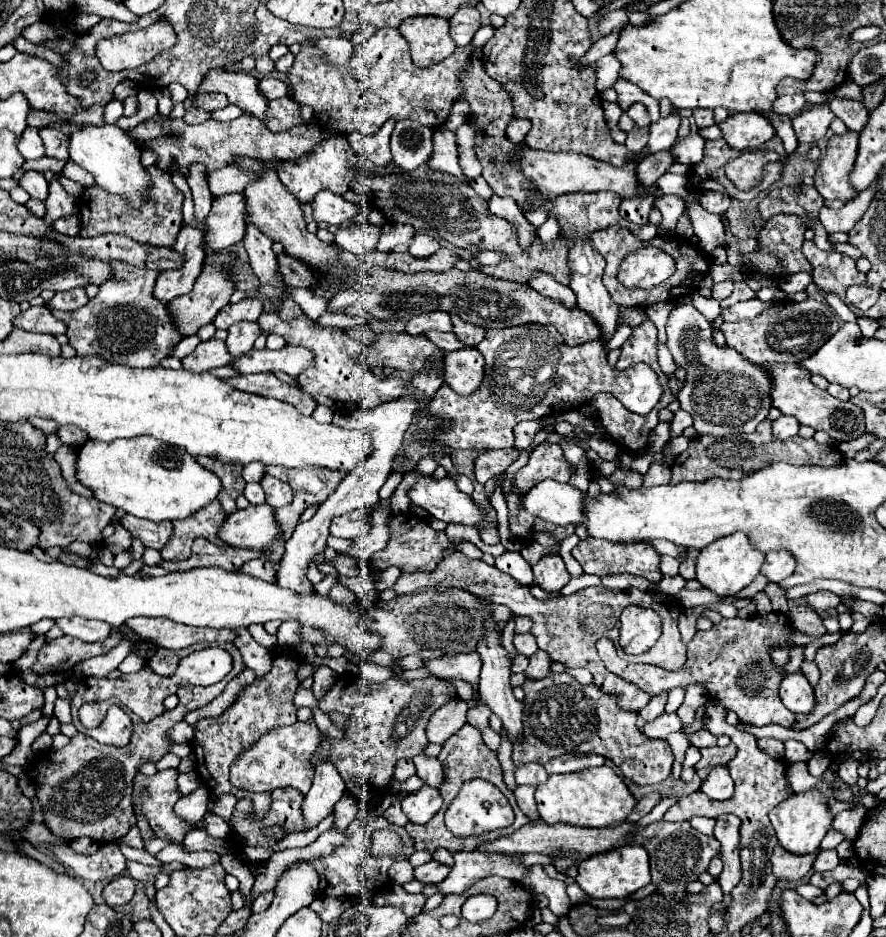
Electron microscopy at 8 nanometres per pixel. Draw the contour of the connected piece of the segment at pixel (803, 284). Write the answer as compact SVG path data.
M800 272L795 275L782 277L779 280L779 287L788 294L805 291L812 282L811 273Z

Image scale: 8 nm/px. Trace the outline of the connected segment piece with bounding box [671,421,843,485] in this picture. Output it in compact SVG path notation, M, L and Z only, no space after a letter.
M763 421L757 425L757 429L751 435L729 435L729 437L713 437L713 435L697 435L689 441L689 447L685 453L681 453L673 465L671 465L671 485L677 485L681 481L687 483L699 483L711 477L721 479L741 479L745 475L755 473L761 467L767 467L771 463L785 461L791 465L819 465L819 467L833 467L843 461L837 447L821 445L815 439L801 439L791 437L787 441L779 441L771 433L771 421Z

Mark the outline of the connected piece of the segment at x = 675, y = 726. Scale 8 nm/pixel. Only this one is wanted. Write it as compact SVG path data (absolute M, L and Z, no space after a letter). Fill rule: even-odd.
M663 713L653 721L647 721L641 727L641 733L651 737L651 739L665 739L669 733L679 731L681 729L681 719L677 717L677 713Z

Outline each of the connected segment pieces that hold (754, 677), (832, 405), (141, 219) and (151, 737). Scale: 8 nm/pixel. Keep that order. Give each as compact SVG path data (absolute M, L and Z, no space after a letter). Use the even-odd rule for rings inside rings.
M769 613L769 615L755 615L749 619L723 619L721 623L713 625L709 631L697 631L693 641L689 643L687 665L681 671L663 671L655 665L637 665L621 661L615 645L609 639L597 641L597 651L605 667L623 677L625 681L637 685L641 691L649 695L659 695L661 691L669 691L673 687L687 687L695 681L701 681L709 695L725 705L725 709L735 711L739 721L751 723L757 727L777 723L783 727L791 727L789 711L783 709L779 701L779 677L787 673L785 669L773 665L769 649L771 647L789 647L787 635L791 627L783 613Z
M769 363L761 365L771 377L771 405L783 415L793 415L801 425L809 425L815 431L825 431L835 441L851 441L863 435L863 411L851 401L839 401L827 391L811 383L811 373L797 363Z
M149 167L147 169L153 181L151 189L151 201L143 205L143 209L127 209L119 201L119 197L111 197L111 193L103 193L97 185L87 187L83 195L79 197L79 215L81 215L81 233L79 237L97 237L105 233L117 233L117 235L127 235L137 243L147 243L155 247L171 247L175 243L175 237L179 229L183 227L183 193L171 183L171 175L167 171L161 171L159 167Z
M225 643L223 647L233 657L233 669L227 673L227 677L221 683L215 683L209 687L183 685L179 689L179 705L173 711L165 711L163 715L155 717L155 721L147 725L143 725L137 715L124 707L133 723L133 735L129 745L125 747L99 745L89 735L77 733L75 737L71 737L71 741L63 749L49 749L43 755L39 753L29 761L29 771L33 773L37 801L45 817L45 827L53 833L53 837L67 839L67 841L89 837L103 845L107 841L117 841L129 831L129 827L135 823L135 815L131 807L133 779L141 771L141 765L147 761L153 761L153 763L159 761L173 745L167 737L167 731L175 723L183 721L183 717L189 711L199 709L211 703L215 697L219 697L225 685L245 667L239 657L239 651L231 643Z

